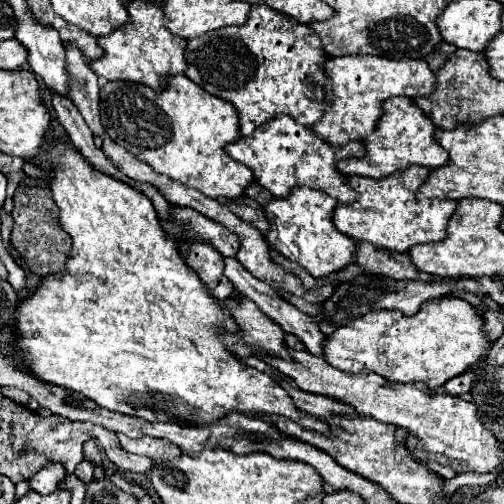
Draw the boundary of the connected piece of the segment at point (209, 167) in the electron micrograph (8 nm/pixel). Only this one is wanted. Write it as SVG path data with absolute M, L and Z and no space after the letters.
M177 74L177 76L169 78L169 82L165 84L163 92L155 92L155 90L151 90L149 86L133 84L133 82L105 82L105 84L101 86L101 122L105 124L105 130L109 132L109 136L113 136L113 140L115 140L119 146L131 150L137 158L141 158L141 160L145 160L149 166L153 166L153 170L157 170L159 174L165 174L165 176L169 176L169 178L173 178L173 180L177 180L177 182L183 182L183 184L189 186L189 188L197 188L199 192L203 192L203 194L209 196L209 198L219 198L219 196L225 196L225 198L239 198L239 196L245 194L245 190L249 188L249 184L253 184L253 180L255 180L255 178L253 178L253 172L251 172L249 168L245 168L241 162L235 162L235 160L225 152L225 146L227 146L227 144L233 144L235 140L241 138L241 132L239 132L239 112L237 112L237 108L235 108L231 102L219 100L217 96L205 92L201 86L197 86L193 80L189 80L185 74Z

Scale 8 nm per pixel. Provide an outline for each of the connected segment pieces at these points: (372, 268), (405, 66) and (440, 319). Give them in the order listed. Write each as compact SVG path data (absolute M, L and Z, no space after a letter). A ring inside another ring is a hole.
M361 244L357 252L357 264L371 274L383 274L393 280L415 280L419 278L417 266L413 266L409 254L389 252L383 248L375 248L373 244Z
M339 56L325 64L329 72L329 112L315 130L333 144L347 144L349 140L363 140L373 134L383 116L383 102L393 96L431 96L437 88L437 78L425 60L391 60L385 56Z
M437 298L421 304L421 310L413 316L405 316L397 310L377 310L369 312L347 326L337 328L325 344L325 360L341 370L349 372L375 372L387 380L395 382L423 382L429 388L439 388L453 376L463 374L467 368L477 364L483 356L489 354L493 340L485 330L485 318L477 312L477 308L461 298Z

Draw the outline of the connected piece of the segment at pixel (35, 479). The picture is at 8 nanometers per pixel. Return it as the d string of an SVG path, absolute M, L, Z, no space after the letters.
M49 460L49 464L45 464L35 476L31 476L31 490L43 492L43 494L51 494L59 488L59 484L67 480L67 470L63 464Z

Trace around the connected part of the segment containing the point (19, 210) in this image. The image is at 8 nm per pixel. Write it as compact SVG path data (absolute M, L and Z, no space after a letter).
M19 186L15 190L15 208L13 208L13 218L15 226L11 232L11 244L19 250L19 254L25 258L29 264L31 272L39 276L61 276L65 272L65 262L71 256L71 236L61 228L57 222L59 218L59 208L51 198L51 188L47 186Z

